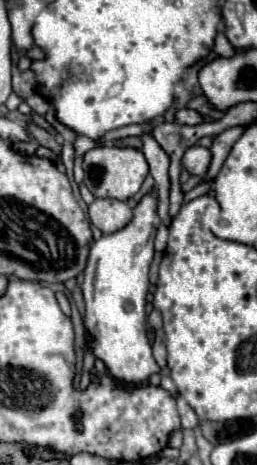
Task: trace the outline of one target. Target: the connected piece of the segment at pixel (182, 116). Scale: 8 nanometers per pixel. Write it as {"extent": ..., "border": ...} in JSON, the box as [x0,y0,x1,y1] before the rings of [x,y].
{"extent":[176,110,202,124],"border":[[[176,110],[176,122],[180,124],[200,124],[202,122],[202,116],[196,112],[196,110]]]}

